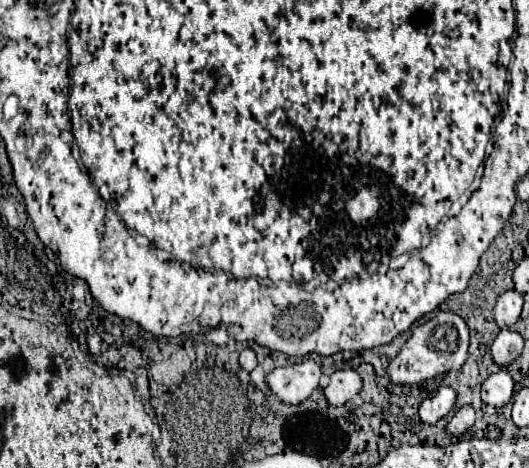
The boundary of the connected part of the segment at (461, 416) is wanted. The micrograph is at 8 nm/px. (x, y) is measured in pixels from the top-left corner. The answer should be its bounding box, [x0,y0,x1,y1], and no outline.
[447,405,475,435]

